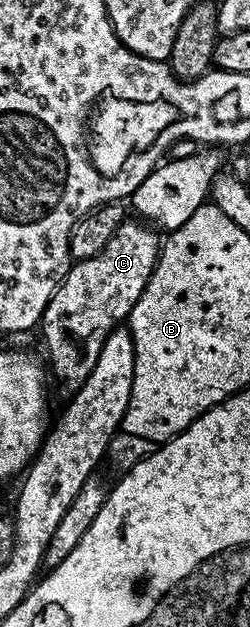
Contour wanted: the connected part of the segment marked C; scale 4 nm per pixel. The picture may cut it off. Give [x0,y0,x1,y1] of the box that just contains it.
[40,221,160,385]

